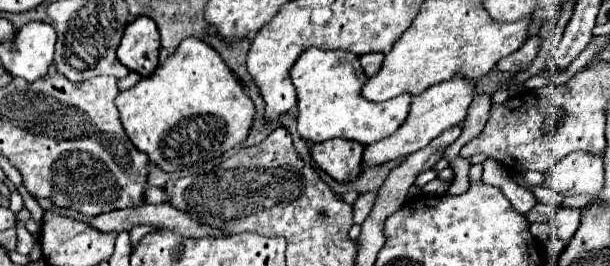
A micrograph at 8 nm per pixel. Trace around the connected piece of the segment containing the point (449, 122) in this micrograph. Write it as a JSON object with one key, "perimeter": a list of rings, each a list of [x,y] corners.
{"perimeter":[[[450,79],[448,83],[438,83],[436,87],[430,87],[424,95],[416,95],[416,99],[412,99],[410,113],[408,113],[406,121],[402,123],[402,127],[396,133],[388,135],[388,139],[380,139],[372,145],[366,145],[362,165],[364,167],[382,165],[382,163],[398,159],[398,157],[408,157],[410,153],[426,147],[442,131],[458,125],[466,117],[472,97],[474,97],[474,83],[464,83],[464,79]]]}

